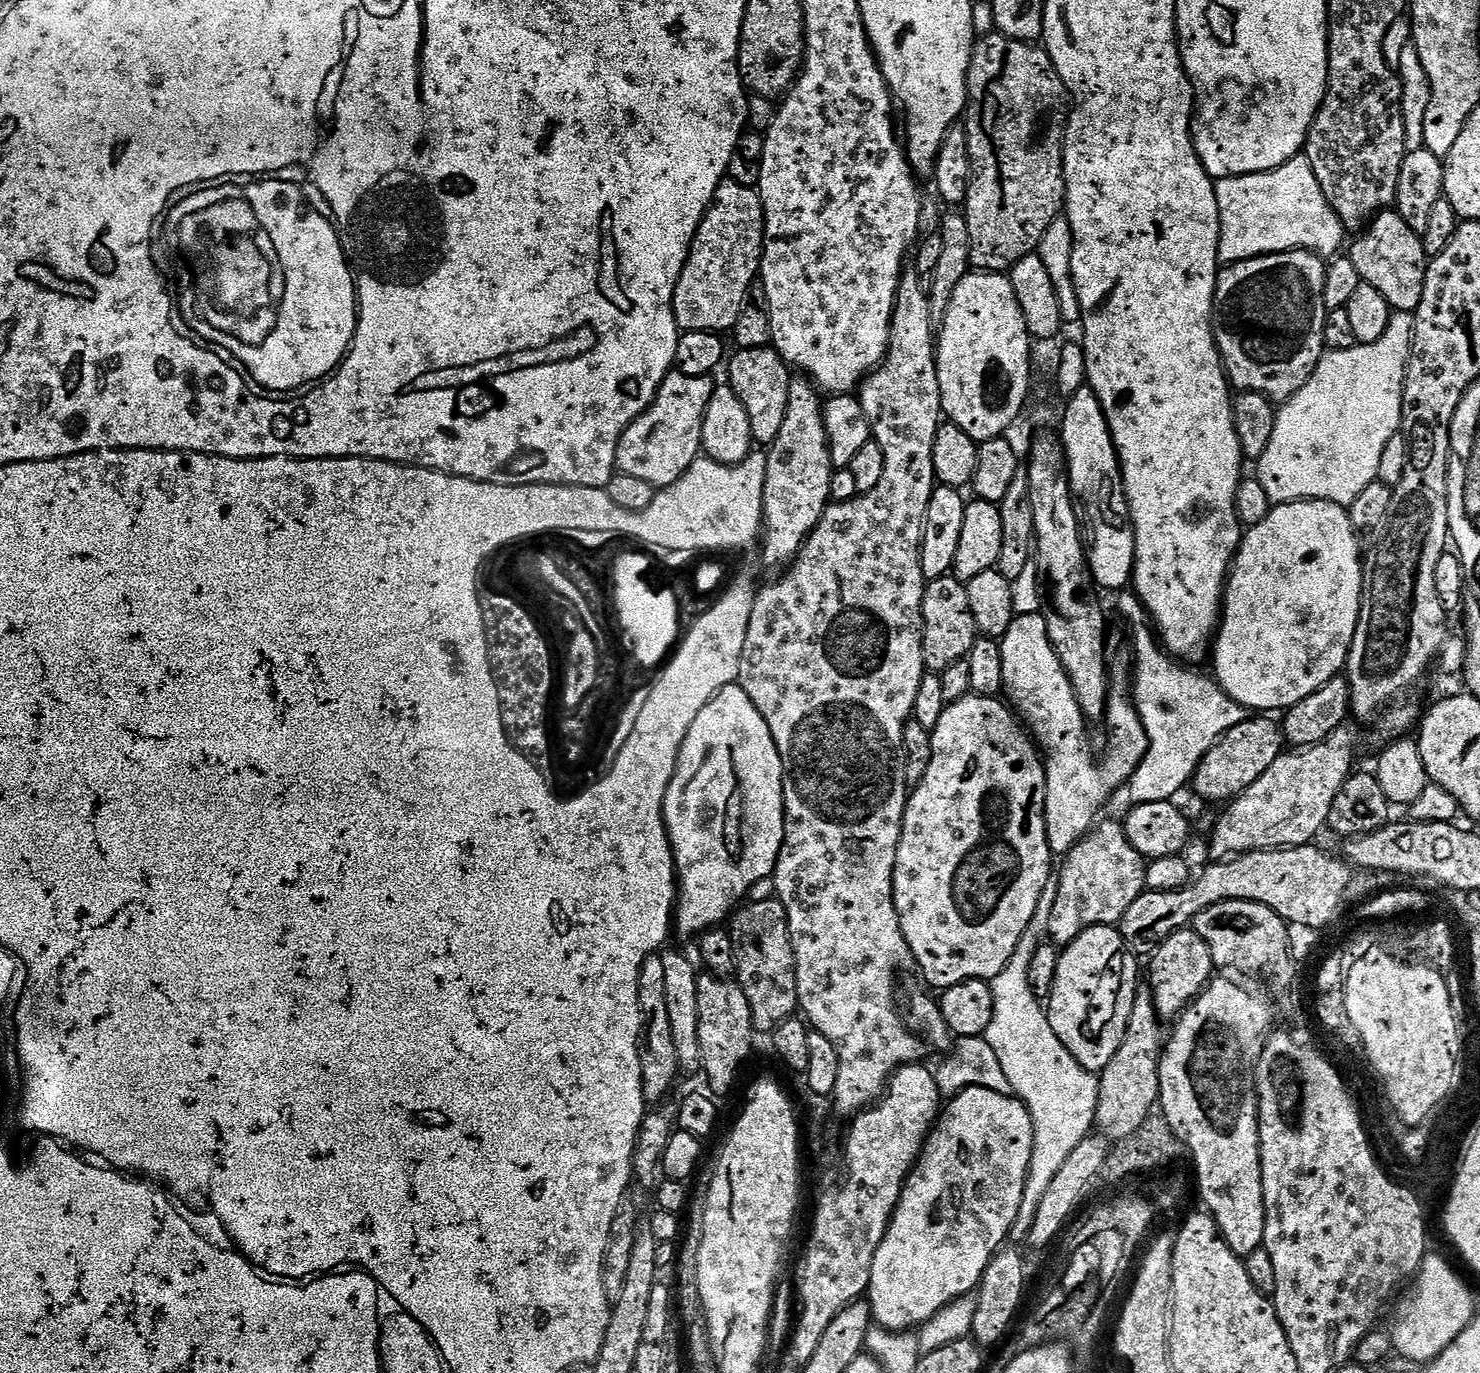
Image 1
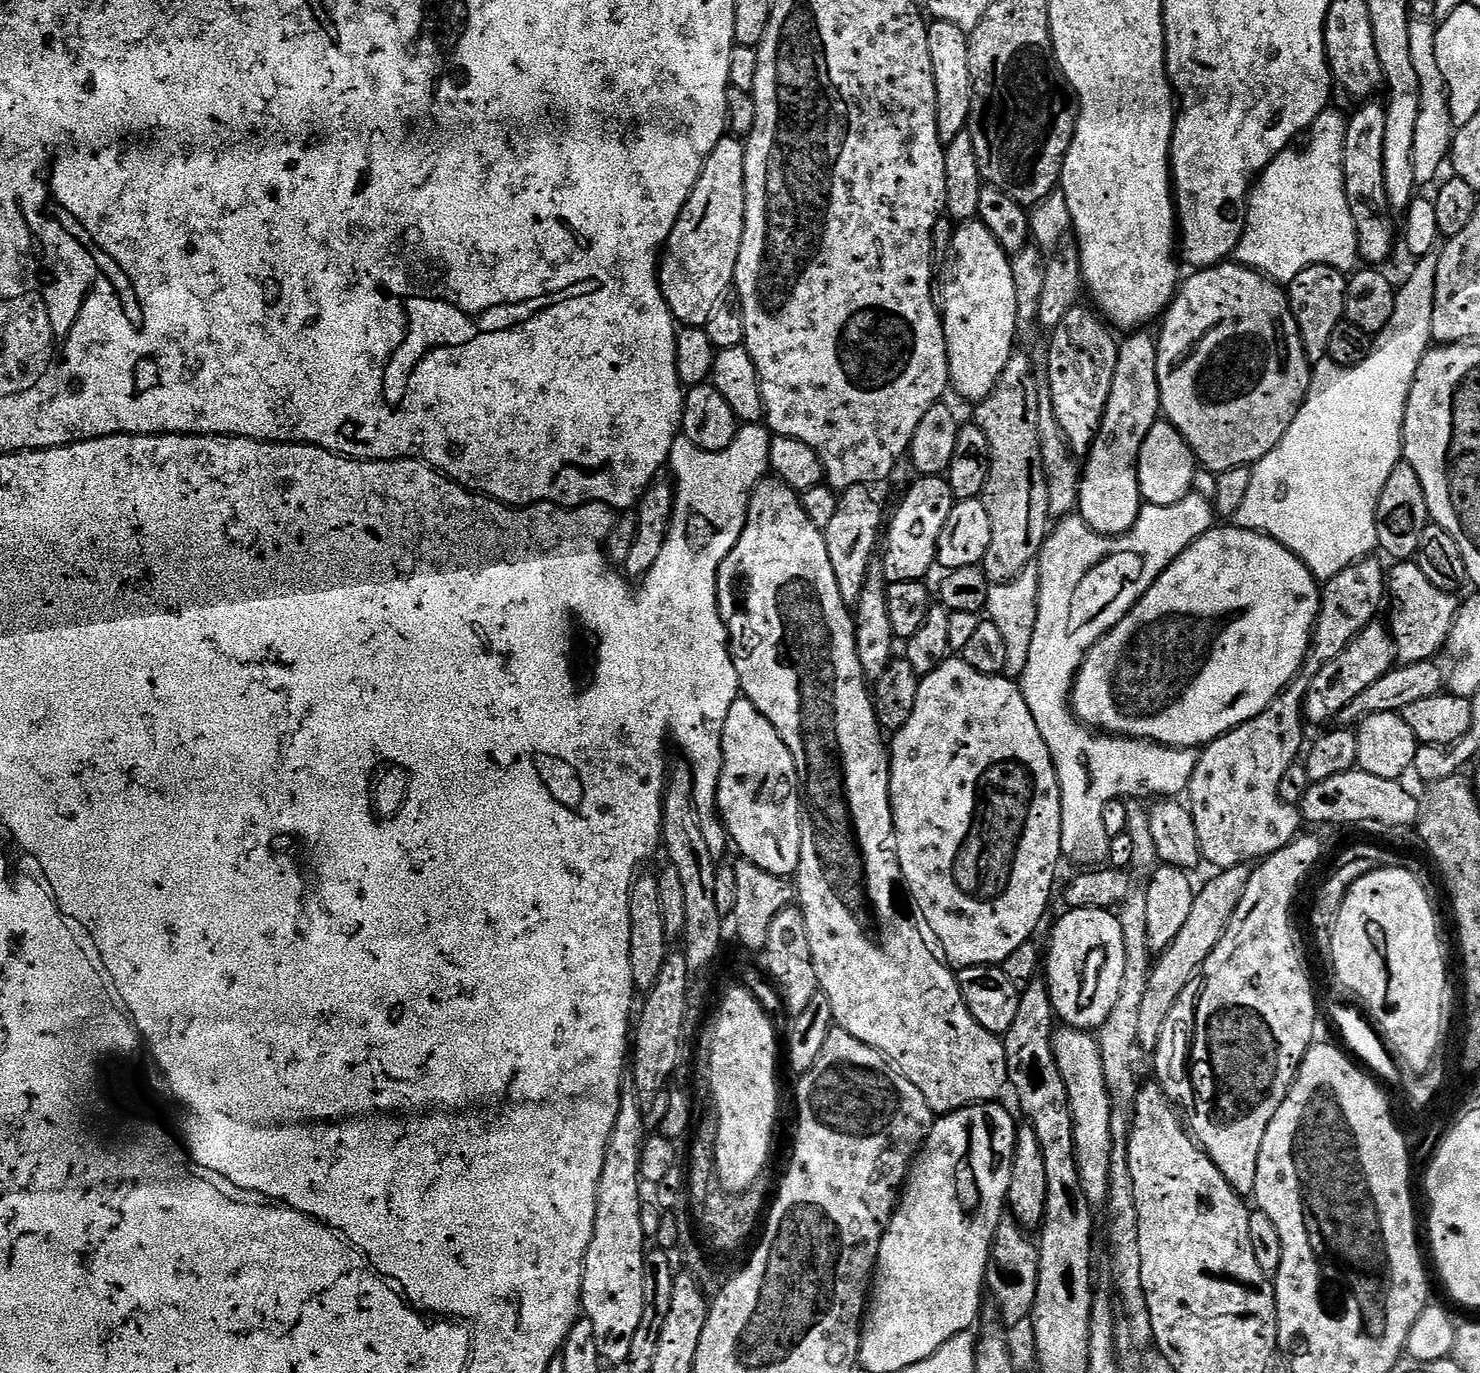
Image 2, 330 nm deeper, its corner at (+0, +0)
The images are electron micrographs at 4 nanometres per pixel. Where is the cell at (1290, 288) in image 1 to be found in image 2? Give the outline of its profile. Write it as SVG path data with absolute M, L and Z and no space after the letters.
M1225 262L1210 268L1201 268L1191 273L1193 276L1179 285L1178 291L1172 297L1172 303L1168 311L1162 317L1164 325L1160 328L1159 339L1164 340L1200 340L1192 348L1192 355L1185 358L1175 368L1170 361L1161 359L1156 365L1158 382L1160 383L1160 407L1163 419L1167 420L1173 428L1182 434L1185 442L1192 447L1192 455L1196 457L1201 465L1204 464L1212 471L1212 474L1219 474L1231 468L1242 468L1255 465L1266 453L1274 450L1276 443L1284 437L1290 422L1298 414L1298 410L1304 405L1306 394L1310 390L1312 381L1313 365L1304 352L1304 343L1298 330L1298 322L1292 313L1292 307L1288 305L1288 293L1275 280L1269 280L1267 276L1259 273L1254 268L1246 268L1243 264Z

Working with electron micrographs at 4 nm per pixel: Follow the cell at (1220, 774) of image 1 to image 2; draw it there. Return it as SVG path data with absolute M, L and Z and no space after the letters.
M1380 622L1366 625L1338 654L1338 658L1330 658L1308 681L1308 693L1304 699L1303 719L1309 725L1324 724L1341 715L1348 703L1362 694L1368 686L1374 684L1394 668L1396 659L1396 642L1387 627Z

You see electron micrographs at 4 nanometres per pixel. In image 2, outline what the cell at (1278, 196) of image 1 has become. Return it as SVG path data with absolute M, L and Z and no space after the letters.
M1325 110L1318 114L1306 133L1308 145L1301 152L1279 152L1259 173L1248 194L1248 211L1244 214L1244 232L1234 253L1235 263L1254 268L1281 286L1291 284L1298 274L1302 274L1302 270L1315 264L1325 264L1345 274L1351 273L1358 264L1356 227L1344 189L1346 120L1343 115L1340 117L1332 111Z

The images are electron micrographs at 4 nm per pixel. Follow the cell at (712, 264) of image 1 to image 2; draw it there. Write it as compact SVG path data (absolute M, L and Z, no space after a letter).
M739 139L730 140L720 140L704 163L698 182L684 204L674 230L668 235L668 242L662 249L662 259L658 264L660 293L664 295L664 301L668 303L674 319L690 328L704 327L706 318L710 318L710 310L714 310L714 302L718 302L718 297L729 291L733 287L732 282L737 279L735 263L738 262L746 207L746 186L743 184L744 145Z

